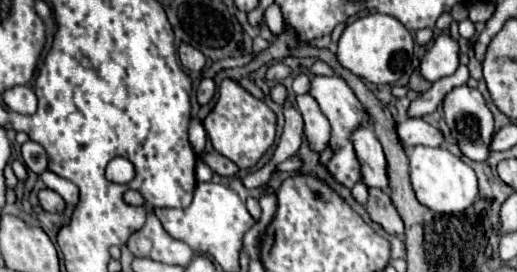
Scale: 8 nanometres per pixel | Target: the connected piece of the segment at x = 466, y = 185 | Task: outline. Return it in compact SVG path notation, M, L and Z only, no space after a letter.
M412 146L408 150L410 158L410 180L416 192L416 198L428 206L430 210L442 214L456 214L466 210L478 198L478 178L474 170L458 156L454 156L446 148L428 148L428 146Z

